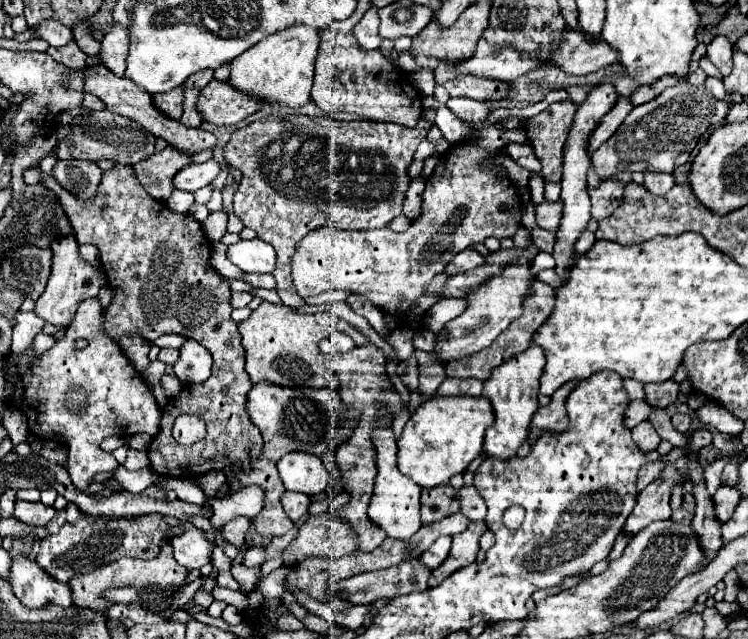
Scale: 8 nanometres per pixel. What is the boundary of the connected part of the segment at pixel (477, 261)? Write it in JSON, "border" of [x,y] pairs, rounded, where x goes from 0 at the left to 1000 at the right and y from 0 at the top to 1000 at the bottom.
{"border":[[[620,390],[620,393],[615,393],[615,396],[602,408],[602,415],[596,415],[594,427],[596,427],[596,430],[618,427],[620,421],[634,421],[636,415],[647,415],[647,402],[644,402],[642,396],[636,396],[634,390]]]}

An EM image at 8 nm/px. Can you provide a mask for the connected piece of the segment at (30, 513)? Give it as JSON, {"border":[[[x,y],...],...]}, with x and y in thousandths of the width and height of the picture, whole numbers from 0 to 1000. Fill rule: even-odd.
{"border":[[[21,784],[19,790],[19,809],[35,822],[43,825],[59,825],[72,809],[72,793],[61,793],[56,787],[40,787],[40,784]]]}

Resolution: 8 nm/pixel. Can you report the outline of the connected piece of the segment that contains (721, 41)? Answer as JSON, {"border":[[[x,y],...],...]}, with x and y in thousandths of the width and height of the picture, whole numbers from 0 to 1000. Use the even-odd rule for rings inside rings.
{"border":[[[955,58],[947,70],[944,89],[963,108],[968,121],[979,111],[979,67],[971,58]]]}

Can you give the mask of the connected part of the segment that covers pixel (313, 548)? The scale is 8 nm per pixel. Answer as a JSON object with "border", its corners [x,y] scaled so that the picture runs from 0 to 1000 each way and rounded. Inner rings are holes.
{"border":[[[430,803],[404,818],[398,840],[377,862],[377,878],[382,887],[390,887],[409,872],[452,875],[460,865],[471,865],[473,850],[476,840],[471,840],[471,828],[460,815],[452,818],[441,803]]]}

